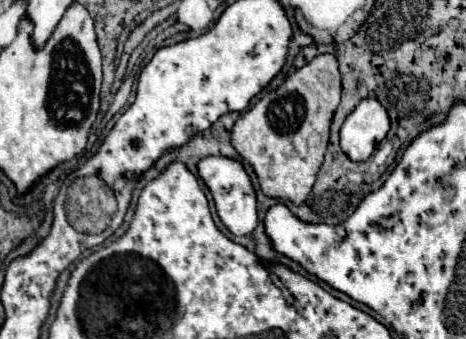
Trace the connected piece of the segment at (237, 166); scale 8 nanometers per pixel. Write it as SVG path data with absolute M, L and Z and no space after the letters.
M206 156L198 162L198 174L210 188L210 194L212 194L212 200L214 200L216 212L218 218L222 220L222 224L236 236L250 234L258 224L258 214L256 214L254 186L252 186L252 180L250 180L246 168L234 158Z

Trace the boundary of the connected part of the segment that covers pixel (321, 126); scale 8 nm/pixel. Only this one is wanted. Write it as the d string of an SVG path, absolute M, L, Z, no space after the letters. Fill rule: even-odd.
M320 54L240 114L232 128L232 144L254 168L266 196L294 204L302 204L308 198L324 160L330 122L340 102L340 92L342 84L336 58L332 54Z

